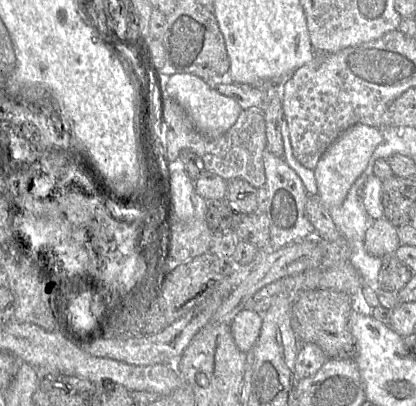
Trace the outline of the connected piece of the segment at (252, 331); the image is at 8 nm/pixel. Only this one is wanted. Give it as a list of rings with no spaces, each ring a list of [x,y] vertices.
[[[242,310],[229,324],[231,334],[242,352],[248,352],[255,345],[263,323],[263,314]]]

